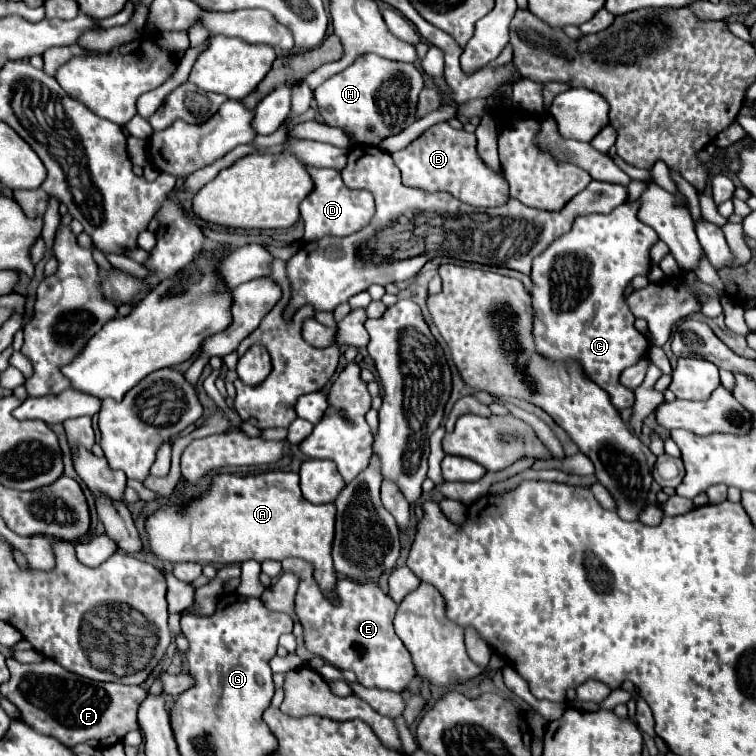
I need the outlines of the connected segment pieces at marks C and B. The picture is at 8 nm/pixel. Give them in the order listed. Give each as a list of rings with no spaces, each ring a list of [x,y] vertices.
[[[627,201],[615,207],[609,215],[583,215],[577,217],[573,229],[553,241],[541,257],[533,259],[533,337],[537,351],[549,359],[581,359],[585,373],[611,395],[615,409],[627,409],[633,405],[633,391],[619,383],[619,375],[629,365],[635,365],[647,351],[649,339],[635,329],[635,317],[625,303],[625,289],[633,277],[649,273],[651,257],[649,249],[659,241],[655,229],[637,219],[639,201]]]
[[[437,123],[429,127],[423,135],[411,141],[405,149],[393,153],[393,161],[401,171],[403,185],[429,189],[429,191],[447,191],[459,201],[473,207],[497,207],[503,205],[509,197],[507,181],[503,175],[493,173],[477,157],[475,135],[467,131],[457,131],[449,123]]]

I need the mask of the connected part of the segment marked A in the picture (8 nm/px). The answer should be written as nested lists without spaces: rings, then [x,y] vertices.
[[[271,471],[271,473],[261,473],[261,475],[217,475],[213,479],[213,485],[209,491],[197,499],[191,501],[189,505],[177,507],[177,505],[165,505],[153,515],[147,517],[145,523],[147,535],[149,535],[149,547],[153,549],[153,555],[179,563],[179,561],[195,561],[195,563],[219,563],[219,565],[239,565],[247,559],[253,559],[257,563],[263,561],[283,561],[287,557],[297,557],[313,565],[313,577],[317,585],[321,587],[323,595],[337,605],[337,593],[335,583],[337,583],[337,571],[333,567],[333,557],[331,557],[331,547],[333,547],[333,537],[335,537],[335,505],[313,505],[309,503],[299,489],[299,475],[297,473],[285,473],[285,471]]]

